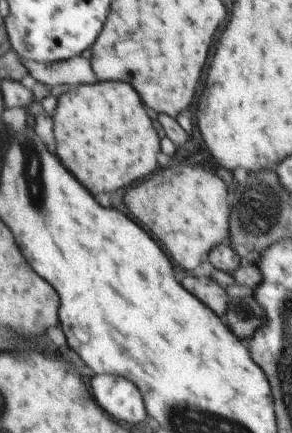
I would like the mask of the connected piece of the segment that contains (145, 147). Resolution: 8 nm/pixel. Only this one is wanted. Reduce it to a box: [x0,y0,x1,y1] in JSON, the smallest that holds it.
[52,81,161,194]

